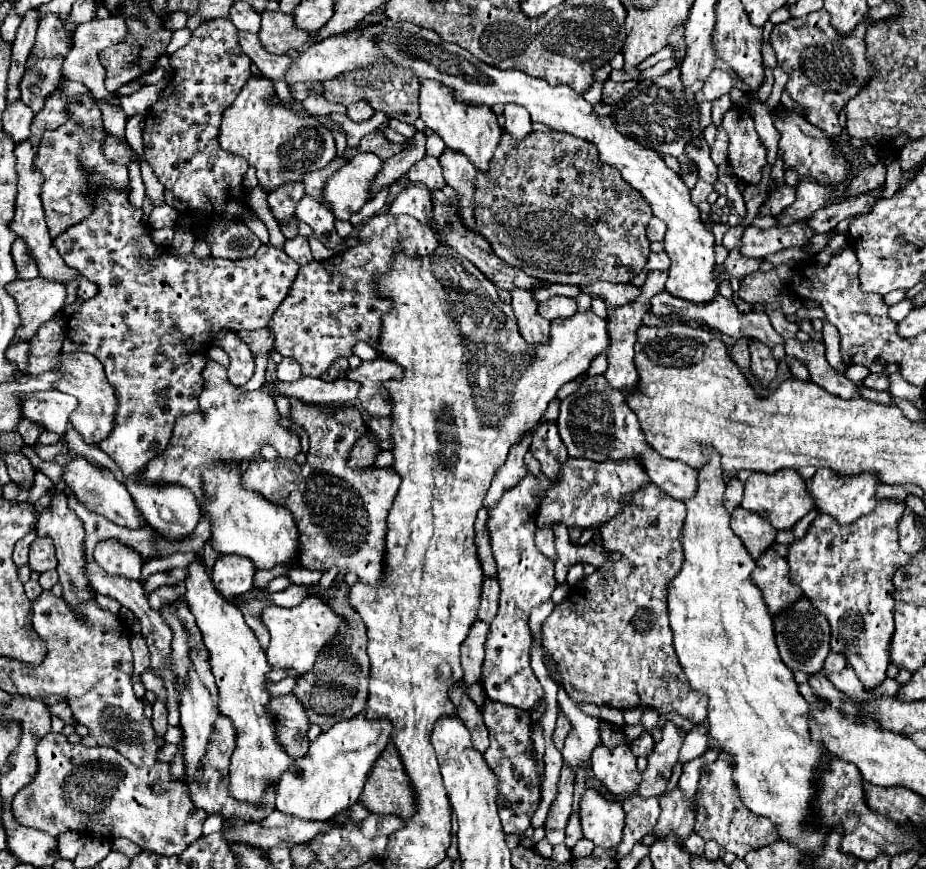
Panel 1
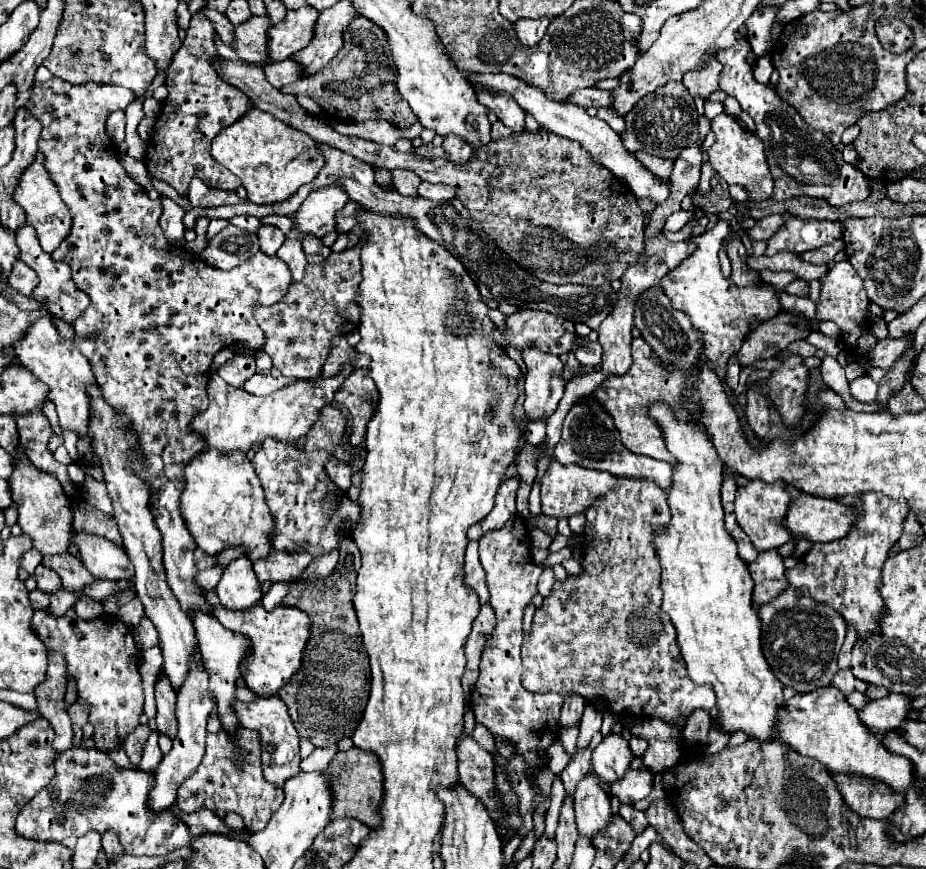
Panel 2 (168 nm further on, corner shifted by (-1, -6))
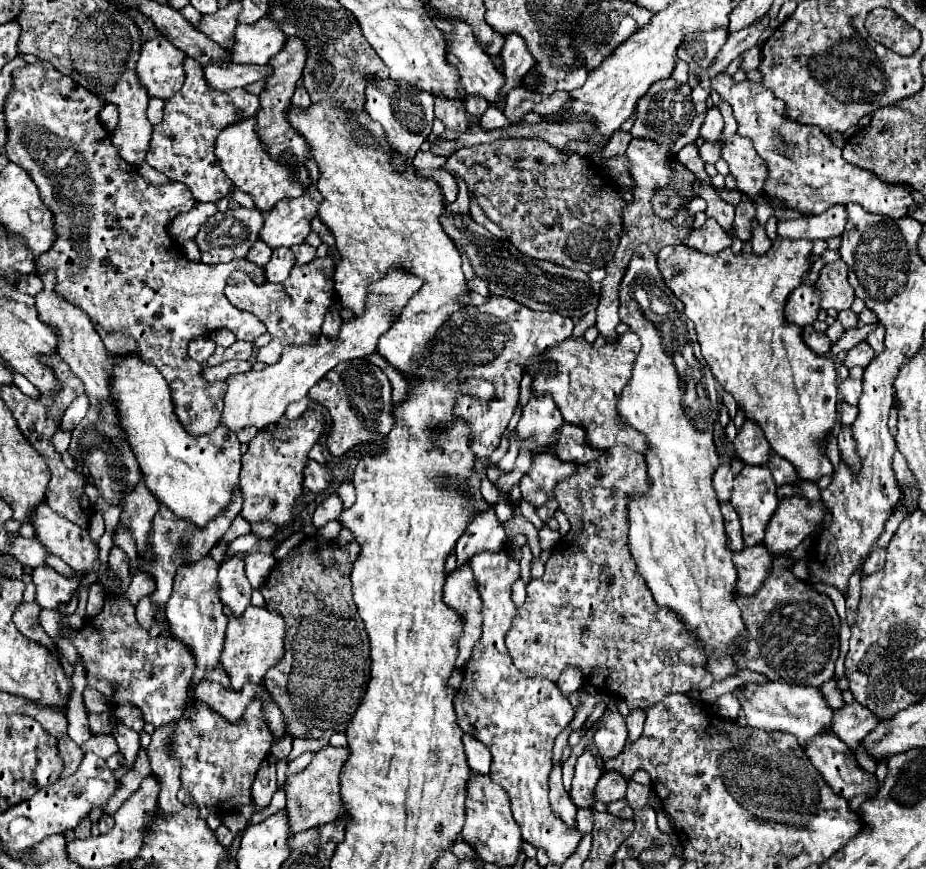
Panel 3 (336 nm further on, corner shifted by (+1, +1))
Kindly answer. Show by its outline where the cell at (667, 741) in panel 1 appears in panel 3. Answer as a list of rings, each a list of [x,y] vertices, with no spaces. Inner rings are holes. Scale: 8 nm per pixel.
[[[603,772],[601,780],[597,782],[597,792],[593,792],[595,800],[599,802],[615,802],[625,798],[625,790],[627,790],[627,780],[617,774],[617,772]]]

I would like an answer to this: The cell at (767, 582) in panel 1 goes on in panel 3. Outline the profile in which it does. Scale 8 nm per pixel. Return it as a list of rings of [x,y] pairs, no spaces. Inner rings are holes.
[[[761,544],[745,548],[741,552],[733,552],[733,564],[737,568],[735,594],[753,596],[753,592],[757,592],[757,588],[761,588],[761,584],[769,576],[771,562],[773,556]]]

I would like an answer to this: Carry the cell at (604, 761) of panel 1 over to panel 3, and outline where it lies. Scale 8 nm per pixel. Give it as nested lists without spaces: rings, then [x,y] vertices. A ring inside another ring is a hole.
[[[605,712],[597,730],[595,730],[595,746],[603,760],[615,758],[627,742],[627,726],[625,718],[619,712]]]

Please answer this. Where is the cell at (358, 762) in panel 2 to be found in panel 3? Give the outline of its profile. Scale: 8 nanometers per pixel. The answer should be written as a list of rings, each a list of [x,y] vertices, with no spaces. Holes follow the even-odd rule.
[[[323,746],[319,752],[315,752],[311,764],[305,770],[287,778],[285,812],[289,816],[289,828],[293,834],[309,830],[313,826],[327,824],[345,812],[343,804],[341,804],[341,796],[339,796],[339,772],[341,772],[341,766],[345,764],[347,756],[349,756],[349,748]]]

